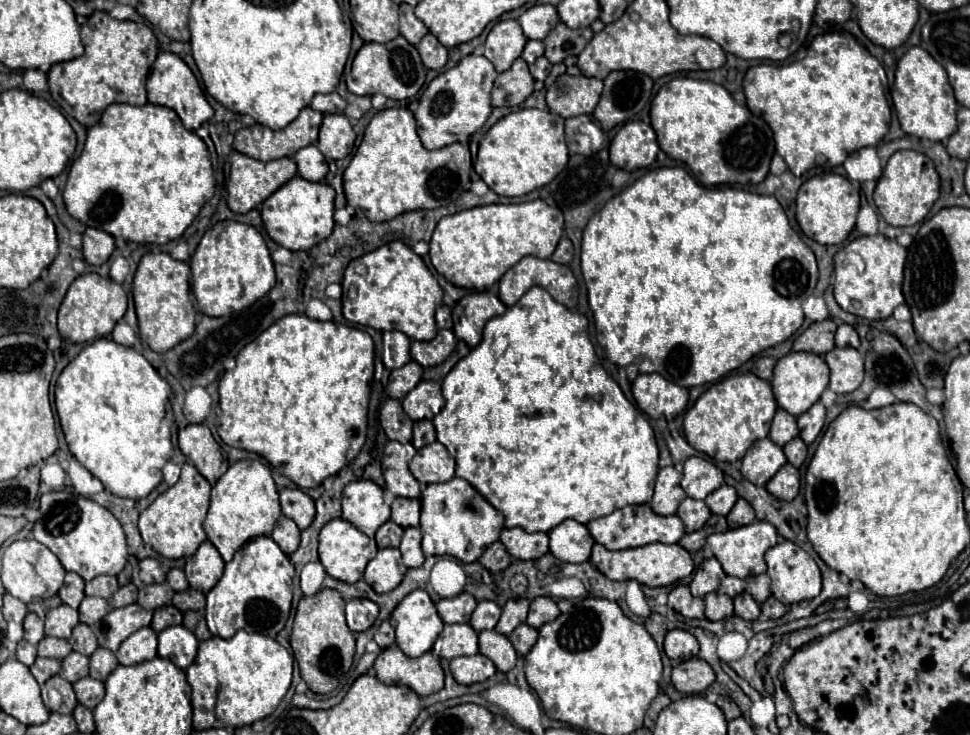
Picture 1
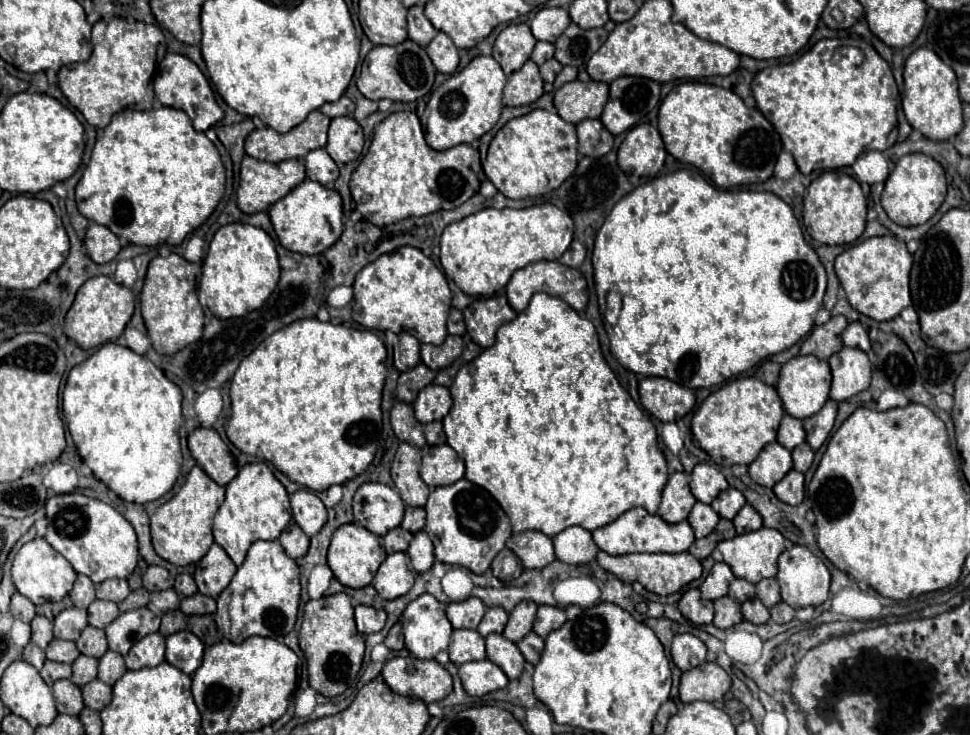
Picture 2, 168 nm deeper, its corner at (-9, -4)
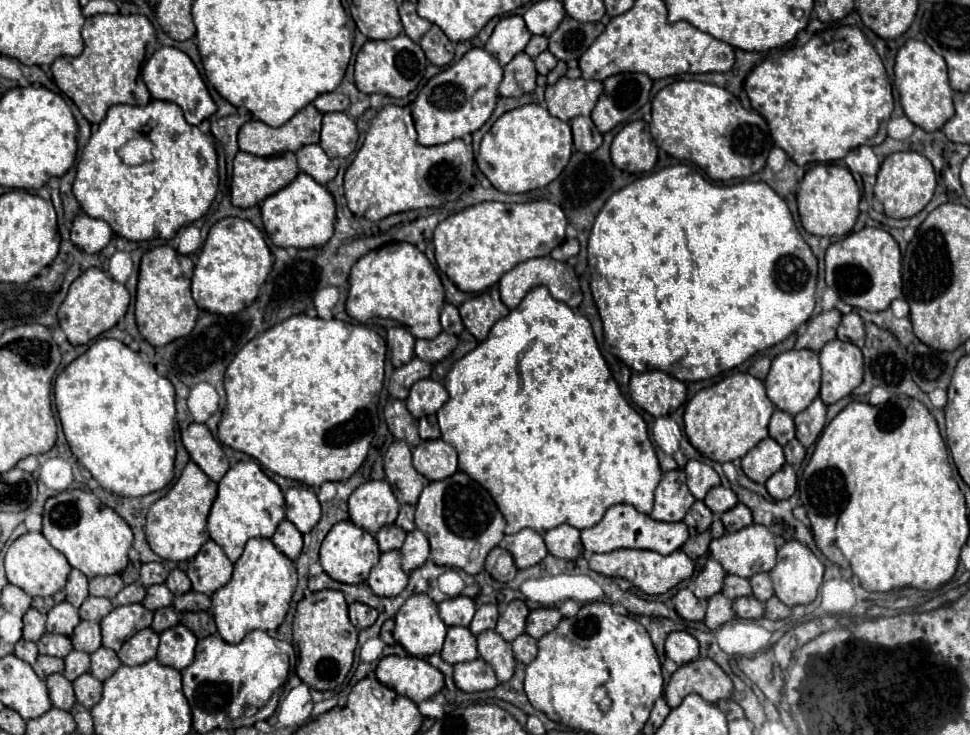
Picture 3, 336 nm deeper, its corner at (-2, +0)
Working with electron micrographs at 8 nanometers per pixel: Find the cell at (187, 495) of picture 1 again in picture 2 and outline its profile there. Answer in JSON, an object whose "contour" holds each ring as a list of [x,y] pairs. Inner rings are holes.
{"contour":[[[195,466],[189,472],[181,490],[169,502],[159,506],[157,512],[151,516],[151,538],[155,552],[163,560],[175,566],[187,566],[199,562],[213,544],[211,524],[223,498],[225,498],[225,487],[215,484],[199,466]]]}

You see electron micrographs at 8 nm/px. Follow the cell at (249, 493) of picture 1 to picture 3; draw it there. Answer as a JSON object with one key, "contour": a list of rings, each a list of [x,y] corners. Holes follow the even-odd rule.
{"contour":[[[254,460],[238,462],[218,482],[218,498],[208,516],[208,532],[216,544],[222,546],[226,556],[236,562],[250,538],[270,538],[278,524],[284,520],[284,494]]]}

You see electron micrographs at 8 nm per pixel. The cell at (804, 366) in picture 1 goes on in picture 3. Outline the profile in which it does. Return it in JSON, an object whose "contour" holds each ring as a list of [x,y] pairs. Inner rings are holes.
{"contour":[[[788,350],[778,354],[772,360],[772,368],[768,372],[768,378],[764,380],[766,384],[766,394],[772,400],[772,404],[778,410],[784,410],[792,416],[808,408],[808,404],[818,398],[820,392],[820,362],[818,354],[812,350]]]}

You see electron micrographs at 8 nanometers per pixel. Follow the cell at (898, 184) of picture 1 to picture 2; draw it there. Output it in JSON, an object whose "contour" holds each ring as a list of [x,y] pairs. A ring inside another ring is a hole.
{"contour":[[[907,154],[899,158],[893,172],[885,180],[881,206],[895,224],[919,226],[925,224],[939,210],[939,206],[945,200],[945,194],[947,194],[947,182],[941,164],[925,154]]]}

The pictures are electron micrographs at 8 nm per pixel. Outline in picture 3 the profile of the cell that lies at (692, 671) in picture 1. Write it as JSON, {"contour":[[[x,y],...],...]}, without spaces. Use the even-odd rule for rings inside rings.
{"contour":[[[696,658],[672,674],[664,696],[668,706],[676,708],[688,694],[698,694],[706,702],[716,702],[730,698],[732,688],[730,676],[712,658]]]}

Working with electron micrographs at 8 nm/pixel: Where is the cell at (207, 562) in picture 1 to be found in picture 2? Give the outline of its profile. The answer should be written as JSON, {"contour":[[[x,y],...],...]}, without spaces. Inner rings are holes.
{"contour":[[[213,544],[209,552],[197,562],[193,578],[201,594],[217,598],[221,590],[231,582],[235,570],[237,568],[233,560],[227,556],[227,552],[219,544]]]}

